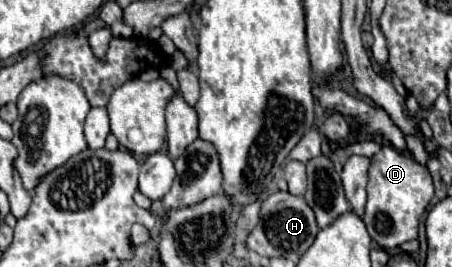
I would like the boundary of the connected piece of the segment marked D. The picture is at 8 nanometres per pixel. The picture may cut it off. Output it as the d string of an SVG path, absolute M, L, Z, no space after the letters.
M383 146L371 158L369 184L367 184L367 204L363 222L371 238L381 248L397 248L403 242L415 240L419 232L419 220L427 204L433 198L433 180L427 166L417 164L409 154L397 152L391 146Z

